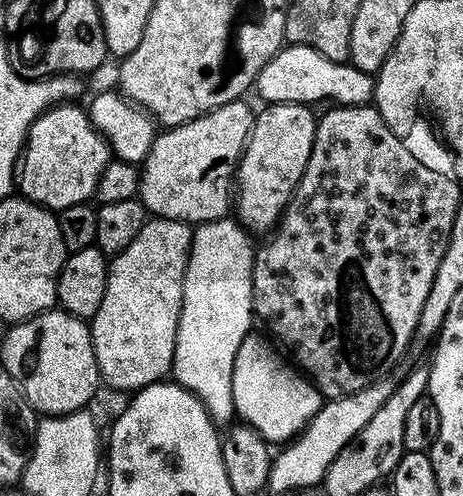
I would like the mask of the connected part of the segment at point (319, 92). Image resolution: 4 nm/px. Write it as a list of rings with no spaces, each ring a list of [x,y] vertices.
[[[286,45],[264,68],[257,73],[255,90],[269,104],[278,102],[304,102],[314,104],[324,98],[334,98],[334,103],[343,106],[360,106],[373,97],[375,82],[370,75],[352,64],[332,62],[309,46]]]

